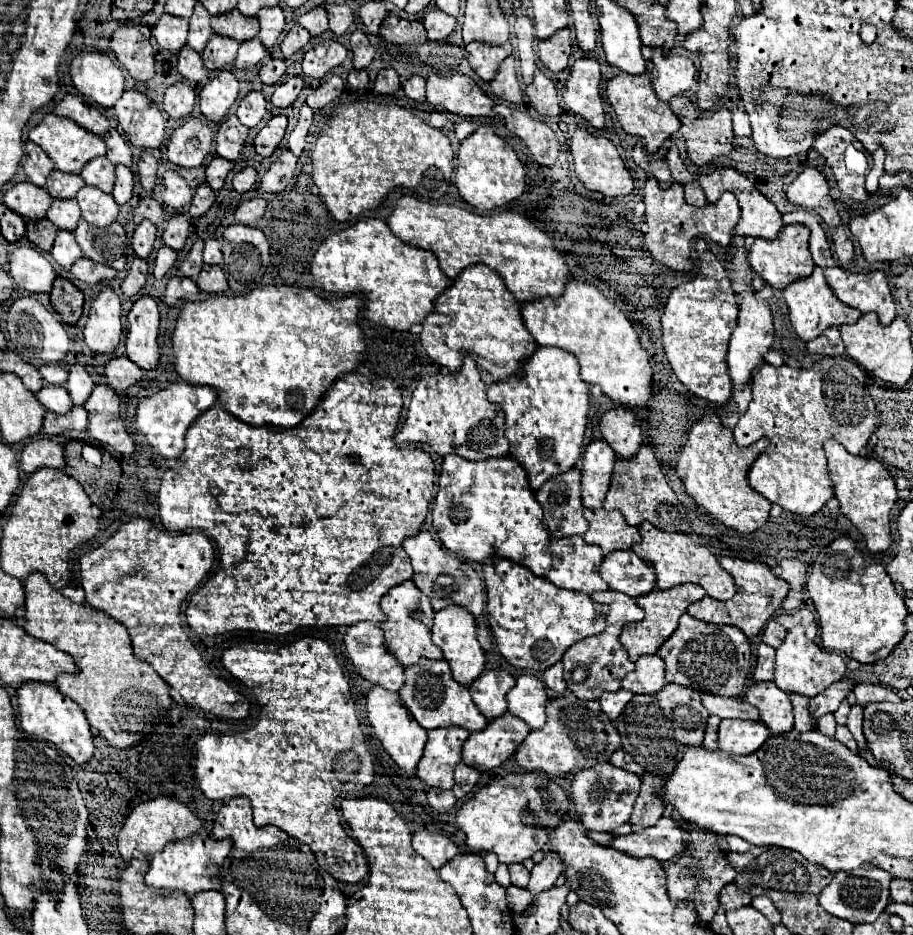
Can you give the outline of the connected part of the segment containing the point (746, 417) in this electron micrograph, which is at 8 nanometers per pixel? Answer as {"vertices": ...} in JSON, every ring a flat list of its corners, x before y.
{"vertices":[[847,356,823,358,815,362,811,368,793,370,789,366,773,366,761,364,761,368,753,374,751,380,753,400,745,414,741,414,737,426,733,428,735,442,757,442,759,438,767,438,767,450,753,462,749,470,749,484,763,494,771,504,779,504,783,510,793,514,815,514,821,506,833,496,833,484,827,474,827,462,823,456,823,442,833,438,843,444,851,454,859,454,859,450,867,444,873,430,879,426,879,412,869,394,865,372]]}

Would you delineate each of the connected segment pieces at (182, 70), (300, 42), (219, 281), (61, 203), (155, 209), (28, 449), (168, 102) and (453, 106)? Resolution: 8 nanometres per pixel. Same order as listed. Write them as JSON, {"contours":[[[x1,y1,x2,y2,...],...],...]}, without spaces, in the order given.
{"contours":[[[183,46,181,52,177,54,177,58,179,58,179,74,181,74,185,80,195,82,195,84,209,80,211,74,209,74,209,70,203,66,203,60,201,60,201,54,199,54,199,52,195,52,195,50,189,48,189,46]],[[295,24,283,38,281,42,281,52,283,52,283,58,289,58,291,54,295,54,297,50,301,50,307,42,309,42,311,34,301,26,301,24]],[[203,264,201,274,197,276,197,286,209,294,219,294,229,288,221,266,211,266,211,264]],[[69,198,69,200,53,200,49,212,47,212,47,218,61,230,75,230,77,228,77,220,81,216,81,210,79,210,79,204,75,198]],[[145,196,145,198,141,198,139,200,139,204,135,206,135,210,133,210,133,220,135,220,135,224,139,224,141,220,151,220,155,226,159,226,161,222,163,222,163,206,161,206,161,202,157,202,155,198,151,198,151,196]],[[39,438,23,446,21,468,31,474,37,468,63,468,63,446,55,438]],[[177,82,173,86,169,86,165,90,165,100,163,100,163,110,171,116,171,118,185,118,191,114,193,106,195,106,195,90,185,84,185,82]],[[465,74,427,78,427,102,437,110,459,116,491,116,493,100,479,88,479,84]]]}

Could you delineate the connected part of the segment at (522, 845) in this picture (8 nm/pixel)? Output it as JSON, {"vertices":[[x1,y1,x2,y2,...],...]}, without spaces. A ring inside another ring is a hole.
{"vertices":[[525,772,525,774,507,774,503,778,497,778,489,782,487,786,479,788,459,810,457,810,457,824,467,836,467,846,473,852,495,852,499,856,499,862,513,864,523,862,531,858,537,850,543,850,547,844,547,834,541,830,543,826,557,826,559,820,569,812,569,798,567,792,557,786,553,780,549,780,547,774,539,772]]}

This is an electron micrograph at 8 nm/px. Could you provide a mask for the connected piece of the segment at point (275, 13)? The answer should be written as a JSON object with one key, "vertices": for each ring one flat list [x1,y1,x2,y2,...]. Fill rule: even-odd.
{"vertices":[[273,6,273,8,261,8,257,12,257,18,261,22,261,32,259,32,259,38,263,42,263,46,271,48,279,34,283,32,283,26,285,26,285,16,283,16,283,10,281,6]]}

